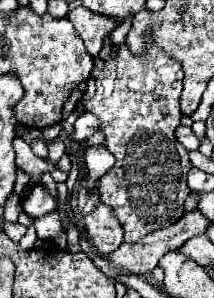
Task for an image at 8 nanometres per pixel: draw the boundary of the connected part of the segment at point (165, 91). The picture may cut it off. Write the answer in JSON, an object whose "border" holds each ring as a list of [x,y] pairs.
{"border":[[[110,35],[104,39],[100,59],[104,61],[104,67],[96,77],[96,93],[90,101],[86,101],[84,109],[98,117],[100,131],[104,133],[102,145],[116,157],[116,163],[100,177],[98,193],[102,203],[110,205],[118,221],[122,223],[124,241],[138,243],[148,233],[176,223],[184,215],[184,201],[190,195],[186,175],[192,169],[192,163],[188,159],[188,151],[182,149],[182,145],[178,145],[178,139],[174,137],[174,131],[182,119],[178,99],[182,93],[184,73],[182,65],[164,55],[158,47],[146,47],[144,55],[134,55],[124,43],[116,47],[110,41]]]}

